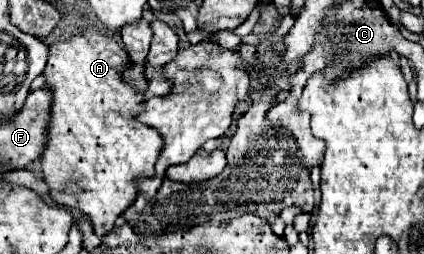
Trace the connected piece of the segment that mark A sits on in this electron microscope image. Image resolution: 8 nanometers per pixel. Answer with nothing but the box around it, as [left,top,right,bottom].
[41,17,161,237]

